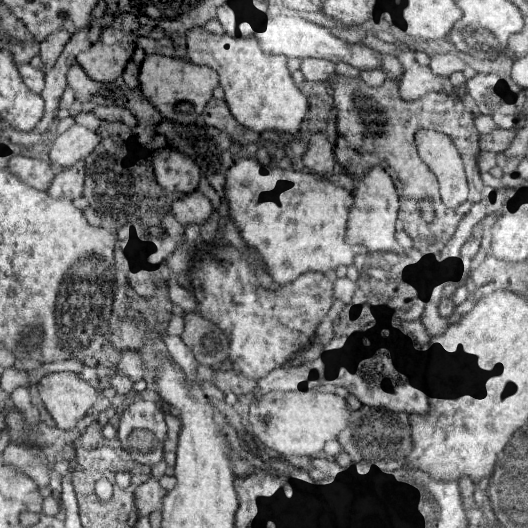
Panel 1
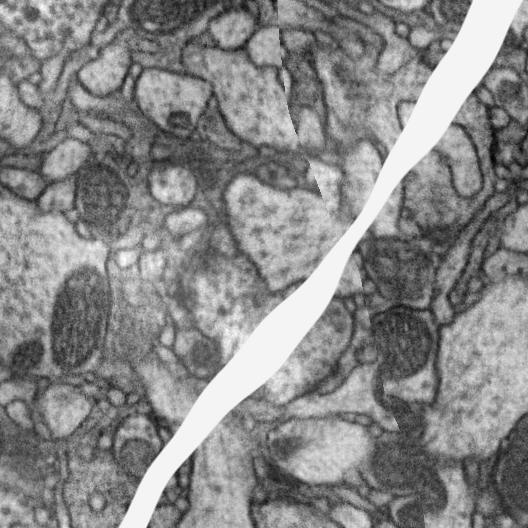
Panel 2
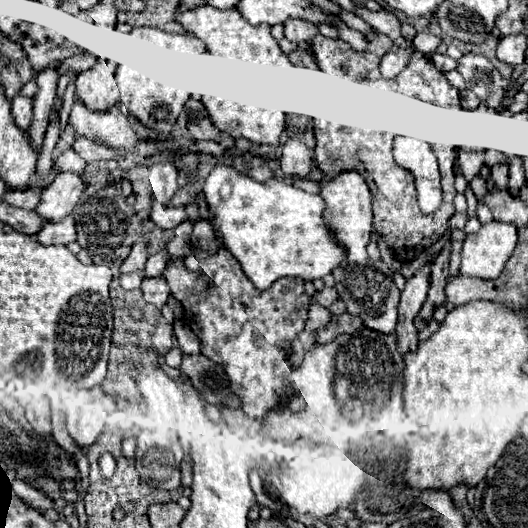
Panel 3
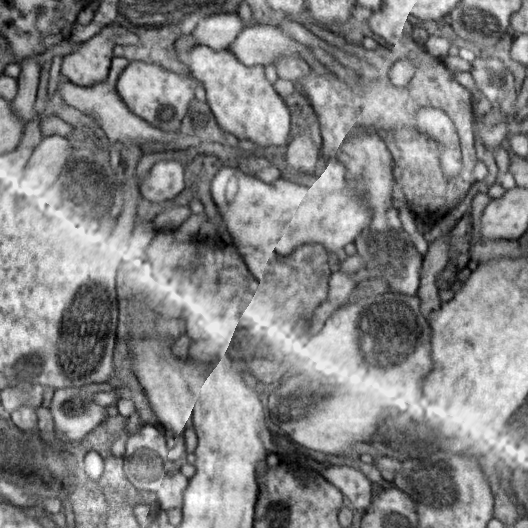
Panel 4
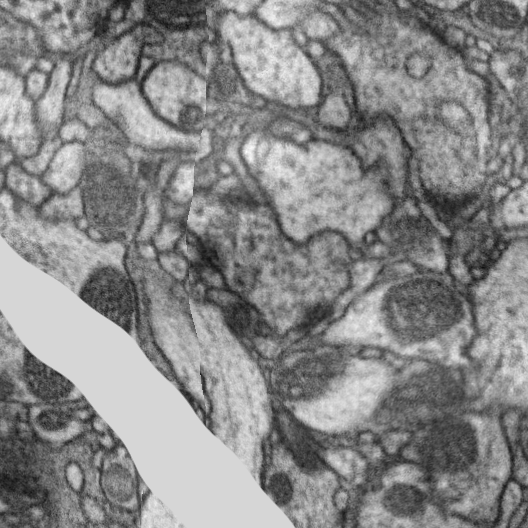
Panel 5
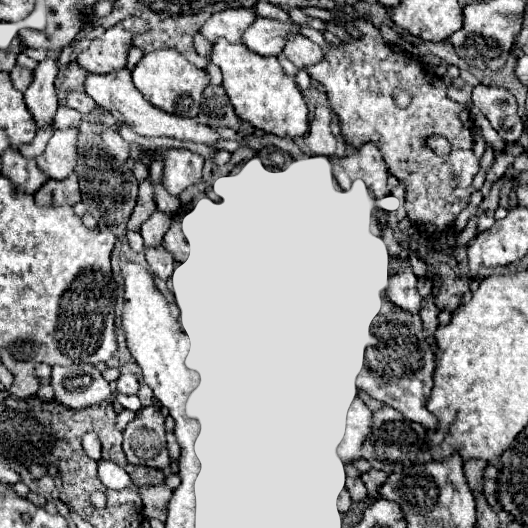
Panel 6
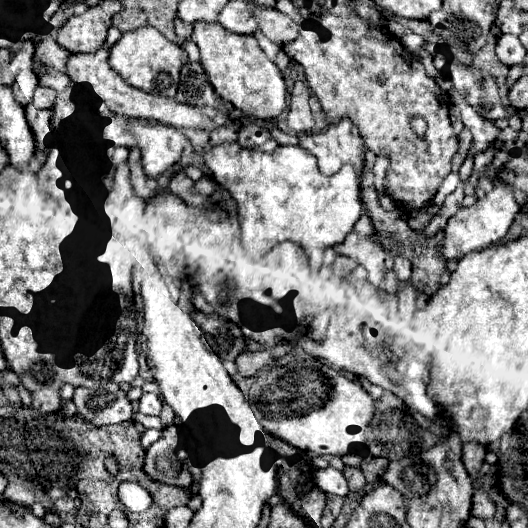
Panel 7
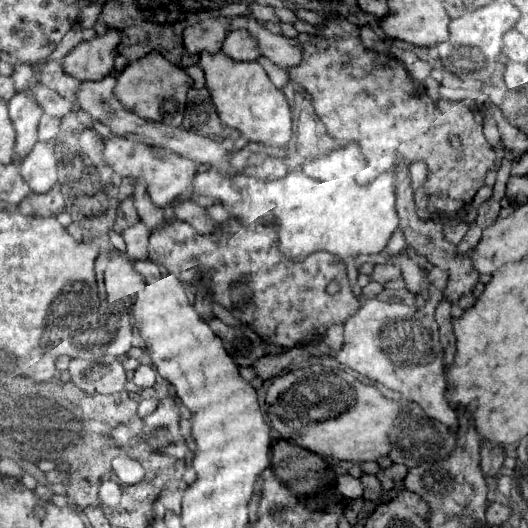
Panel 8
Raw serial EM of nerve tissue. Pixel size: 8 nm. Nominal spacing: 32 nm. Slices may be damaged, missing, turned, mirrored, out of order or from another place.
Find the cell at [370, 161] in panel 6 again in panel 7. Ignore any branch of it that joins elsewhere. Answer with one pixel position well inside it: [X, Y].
[340, 145]

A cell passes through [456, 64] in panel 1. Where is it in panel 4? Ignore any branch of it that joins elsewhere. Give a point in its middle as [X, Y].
[438, 47]

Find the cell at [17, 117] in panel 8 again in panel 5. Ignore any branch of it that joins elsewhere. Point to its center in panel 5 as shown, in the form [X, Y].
[50, 110]

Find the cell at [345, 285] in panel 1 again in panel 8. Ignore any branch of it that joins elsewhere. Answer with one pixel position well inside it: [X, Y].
[382, 275]

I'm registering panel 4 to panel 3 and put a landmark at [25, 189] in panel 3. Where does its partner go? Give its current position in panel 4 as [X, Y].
[14, 151]

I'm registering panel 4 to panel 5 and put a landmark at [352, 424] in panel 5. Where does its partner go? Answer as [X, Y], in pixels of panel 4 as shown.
[354, 445]

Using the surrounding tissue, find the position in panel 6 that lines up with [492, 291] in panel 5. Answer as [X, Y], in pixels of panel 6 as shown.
[456, 340]

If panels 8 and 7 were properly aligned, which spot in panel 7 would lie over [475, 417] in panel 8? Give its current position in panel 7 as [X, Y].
[459, 411]

